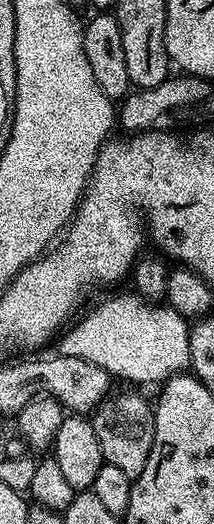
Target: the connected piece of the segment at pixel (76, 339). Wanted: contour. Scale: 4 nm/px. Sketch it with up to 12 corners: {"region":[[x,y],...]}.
{"region":[[128,292],[94,305],[59,355],[132,386],[187,373],[189,321]]}

